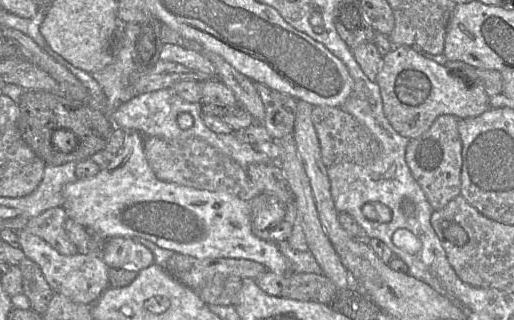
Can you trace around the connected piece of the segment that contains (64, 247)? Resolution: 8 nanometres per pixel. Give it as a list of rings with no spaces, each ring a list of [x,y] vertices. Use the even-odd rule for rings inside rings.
[[[63,207],[49,209],[28,220],[24,229],[50,244],[62,255],[75,255],[78,248],[69,240],[64,224],[67,214]]]

